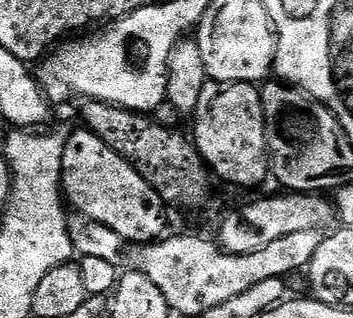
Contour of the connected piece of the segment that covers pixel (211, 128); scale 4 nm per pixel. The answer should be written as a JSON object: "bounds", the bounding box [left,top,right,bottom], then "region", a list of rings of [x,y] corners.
{"bounds":[191,82,269,187],"region":[[[208,82],[202,89],[202,97],[198,97],[198,105],[194,112],[195,119],[196,124],[193,125],[191,134],[194,136],[196,149],[215,178],[217,175],[218,178],[225,179],[236,187],[256,187],[259,183],[269,182],[268,146],[259,86],[250,83]]]}

